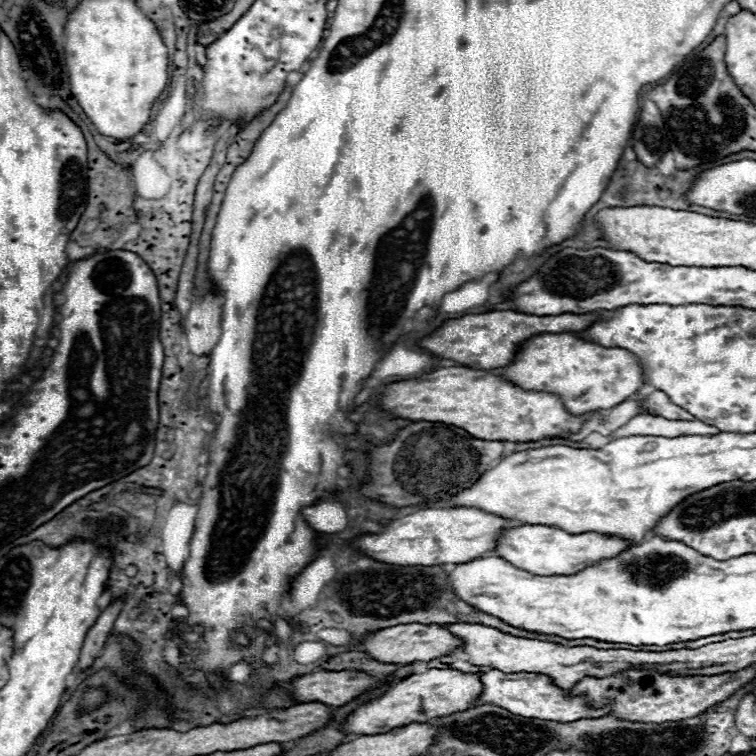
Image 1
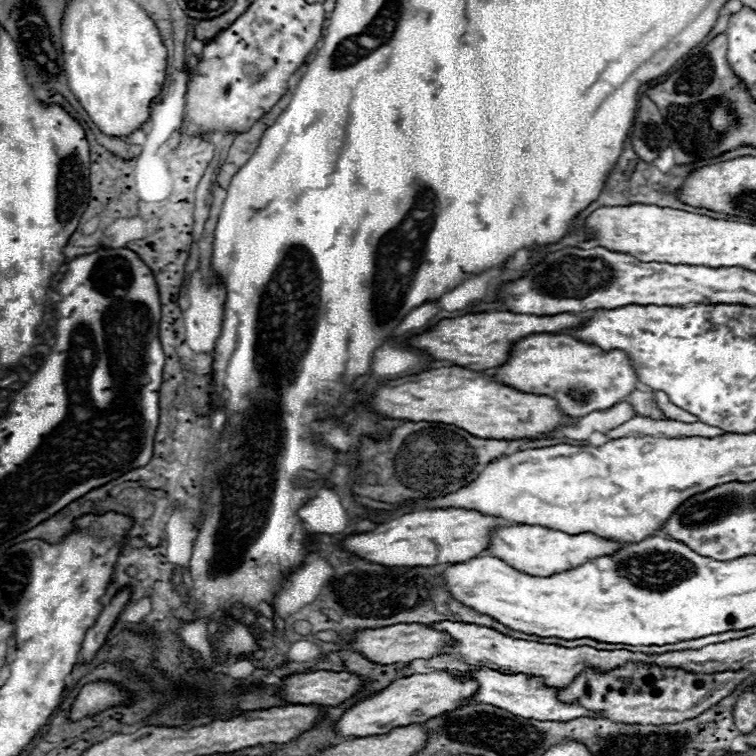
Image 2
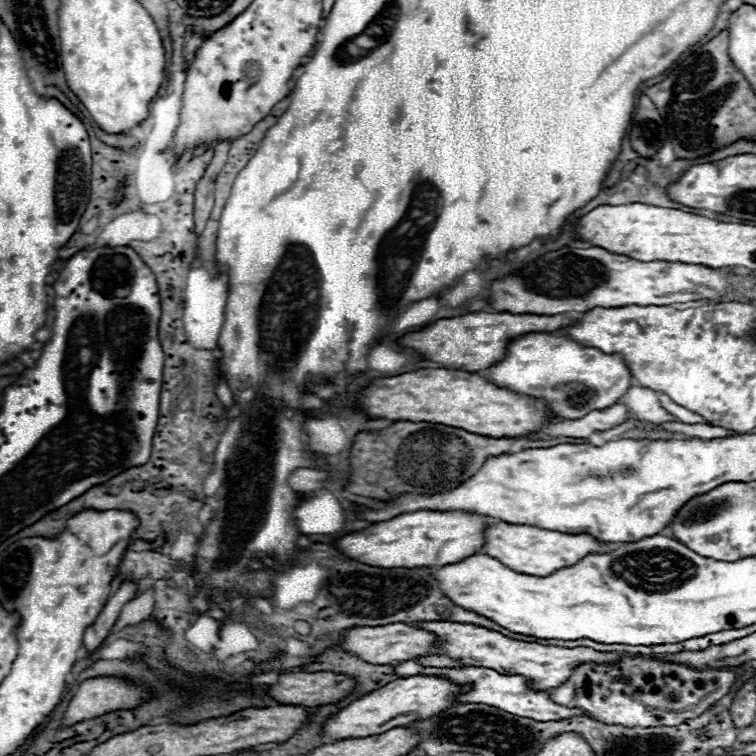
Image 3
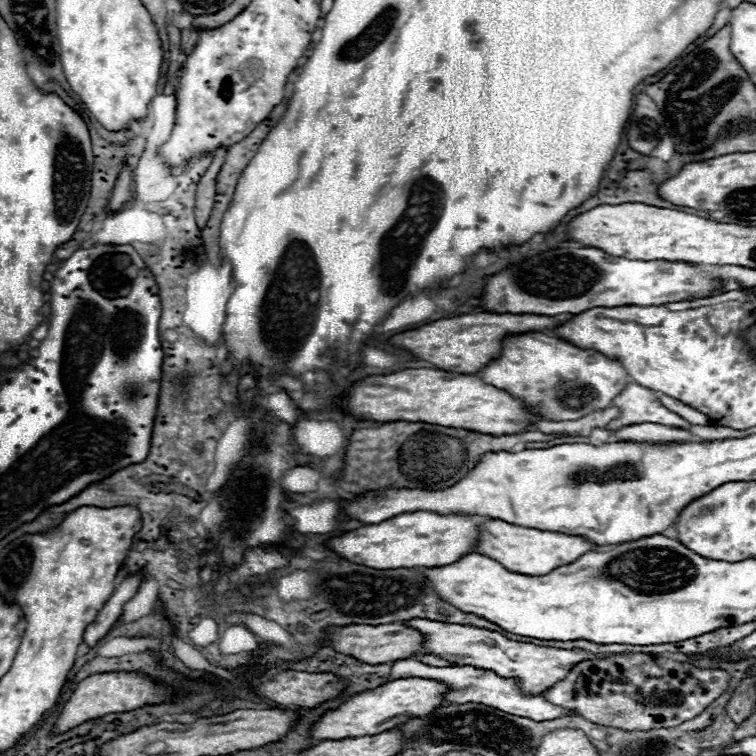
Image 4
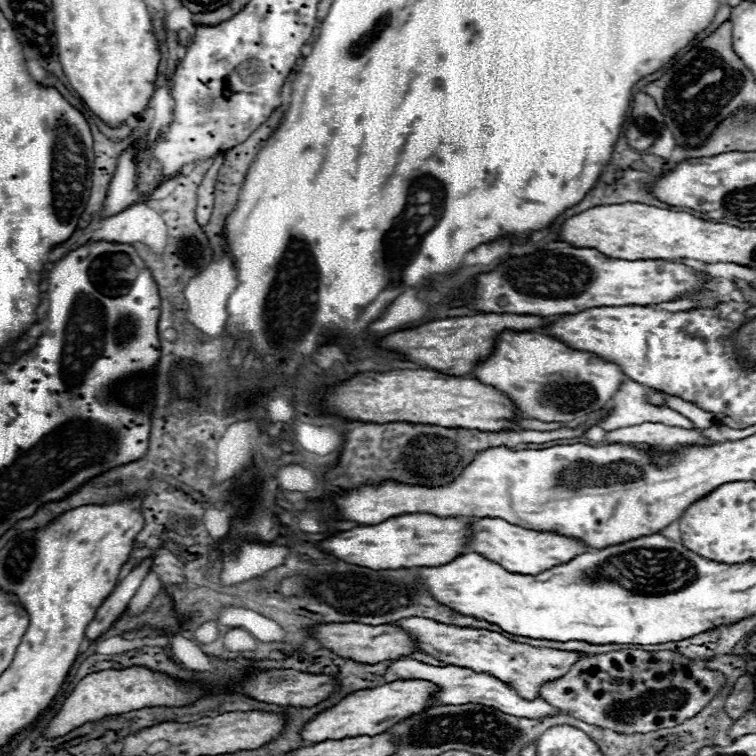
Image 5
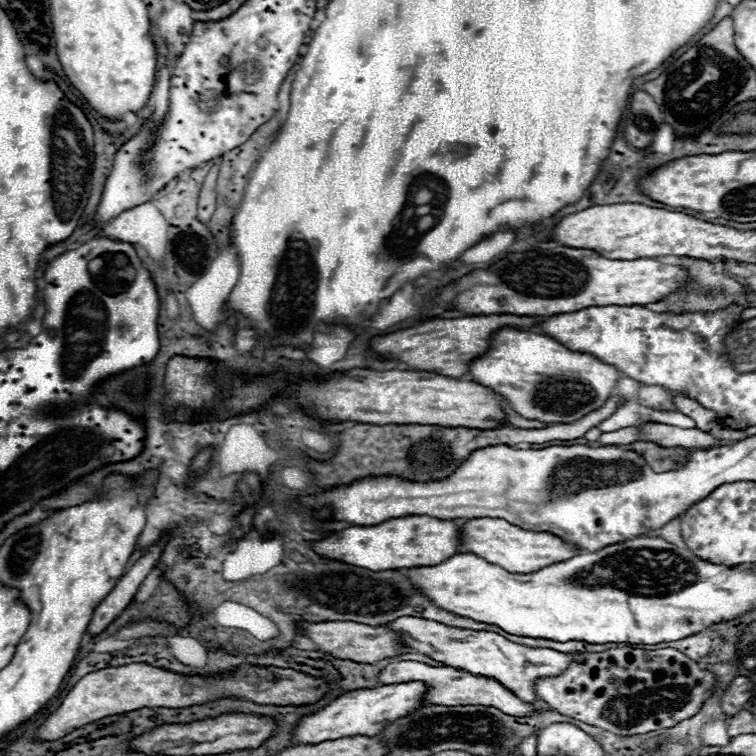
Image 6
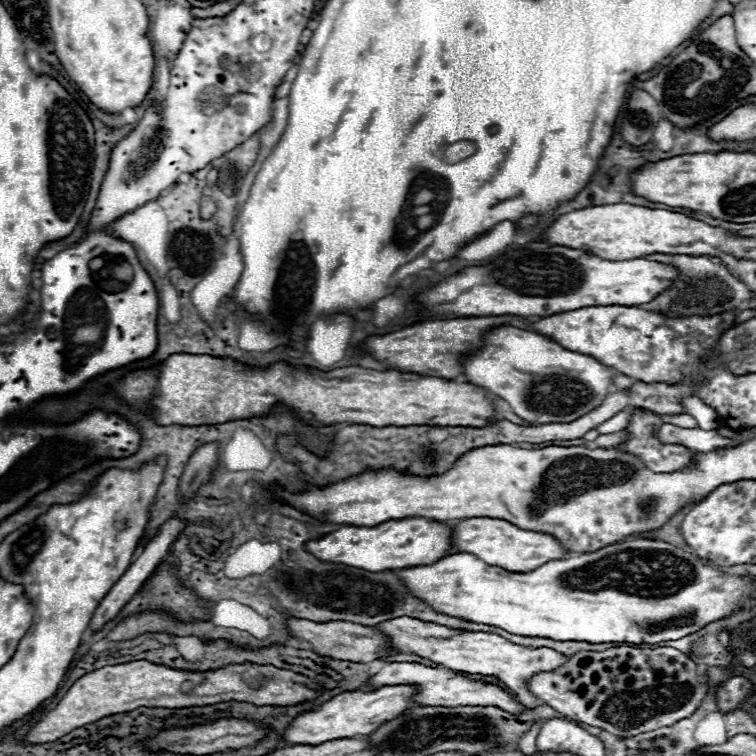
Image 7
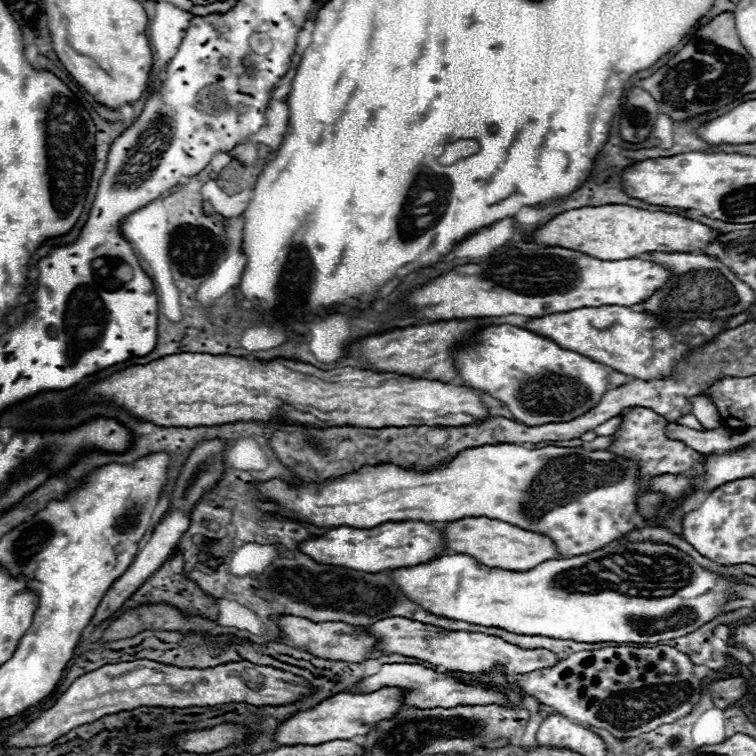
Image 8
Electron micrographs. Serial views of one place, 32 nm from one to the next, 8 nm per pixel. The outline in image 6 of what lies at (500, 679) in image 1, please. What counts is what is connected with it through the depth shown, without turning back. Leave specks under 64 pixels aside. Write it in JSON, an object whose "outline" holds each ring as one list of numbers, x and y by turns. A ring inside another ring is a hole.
{"outline":[[390,662,380,674,378,674,380,684,396,684,396,682,424,682,426,684,426,694,424,694,424,704,430,706,494,706,498,710,504,710,506,714,512,716,524,716,532,714,538,708,548,708,544,702,536,704,524,704,520,698,504,688,498,680,488,678,488,676,476,676,468,674,464,670,456,668,446,668,446,666,426,666,422,662]]}

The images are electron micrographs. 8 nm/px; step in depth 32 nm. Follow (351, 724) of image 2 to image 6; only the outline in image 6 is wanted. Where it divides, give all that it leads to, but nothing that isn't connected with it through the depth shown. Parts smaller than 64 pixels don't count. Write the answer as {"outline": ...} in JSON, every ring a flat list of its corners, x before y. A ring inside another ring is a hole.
{"outline":[[408,682,408,684,386,684,378,686,372,690,354,690,338,696,330,704,326,704,322,710,304,716,292,736,300,744,320,744,326,740,336,740,336,738,350,738,356,734,376,734,376,730,382,730,388,722,394,722,396,718,402,718,404,714,410,714,412,710,420,708,422,694,426,686,422,682]]}

